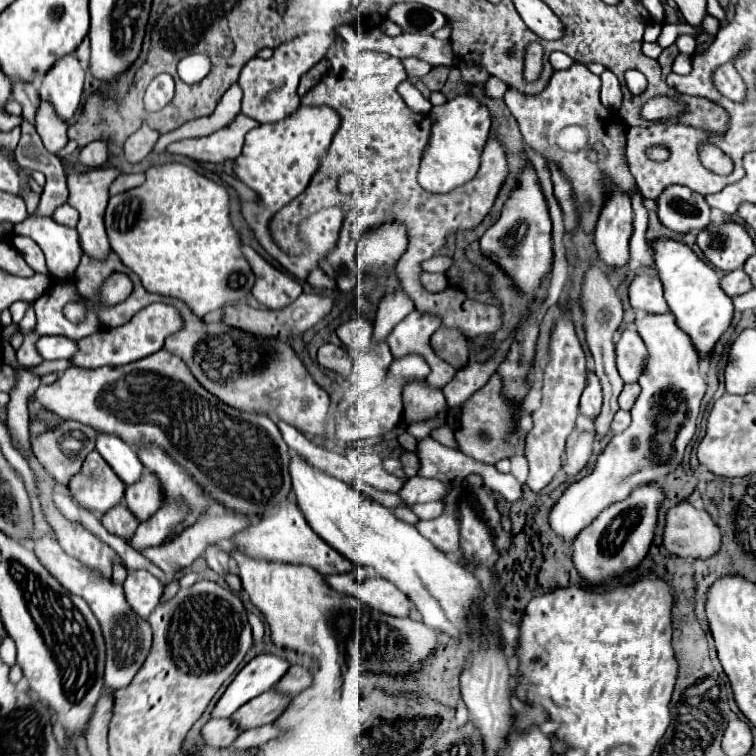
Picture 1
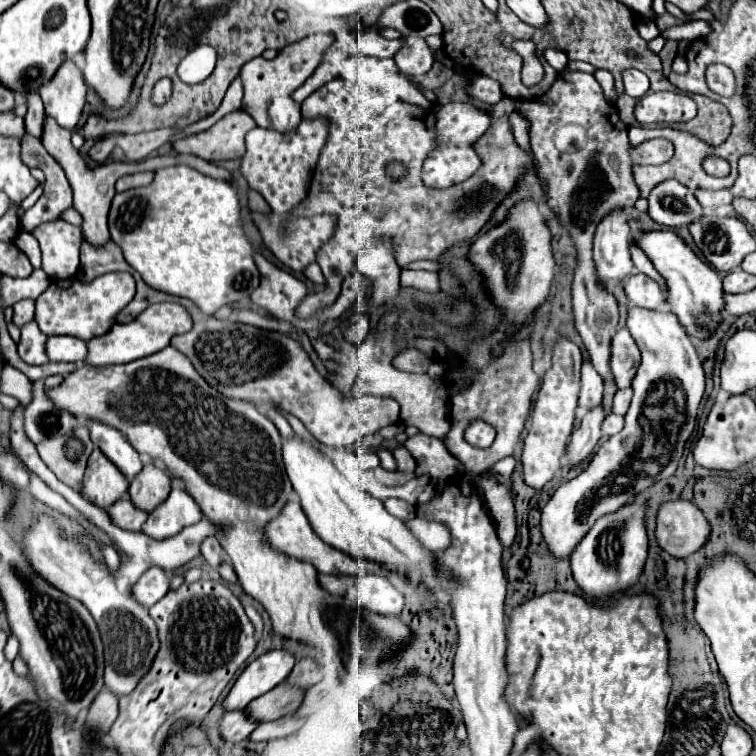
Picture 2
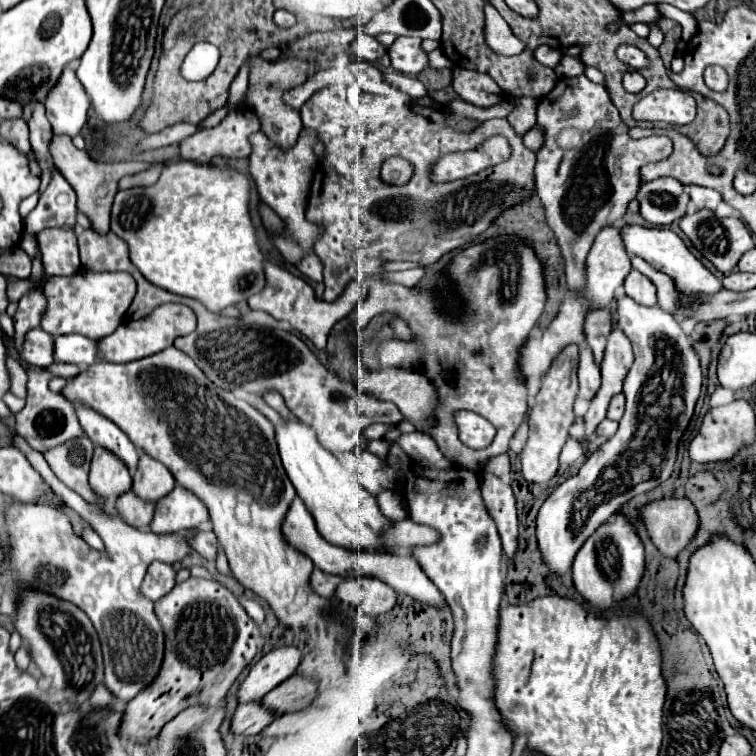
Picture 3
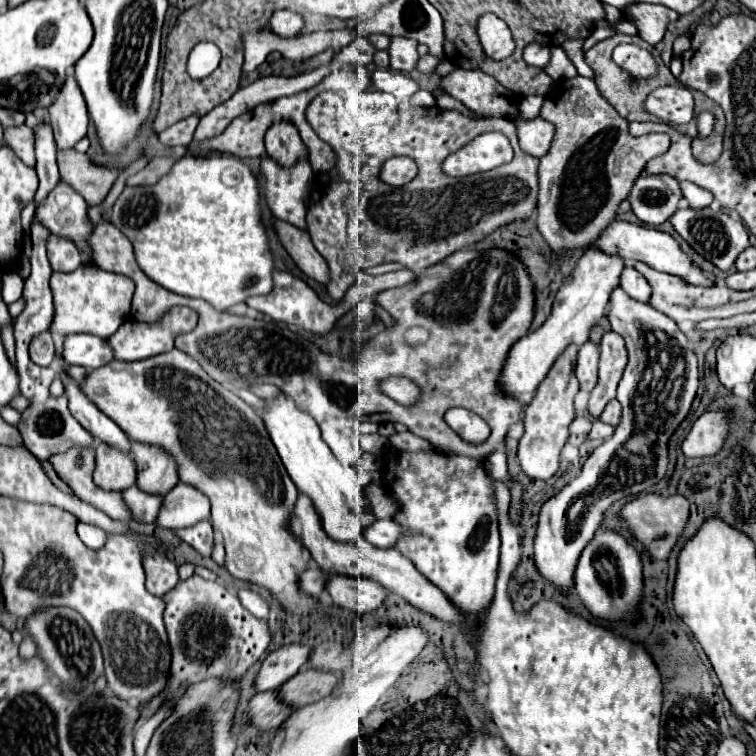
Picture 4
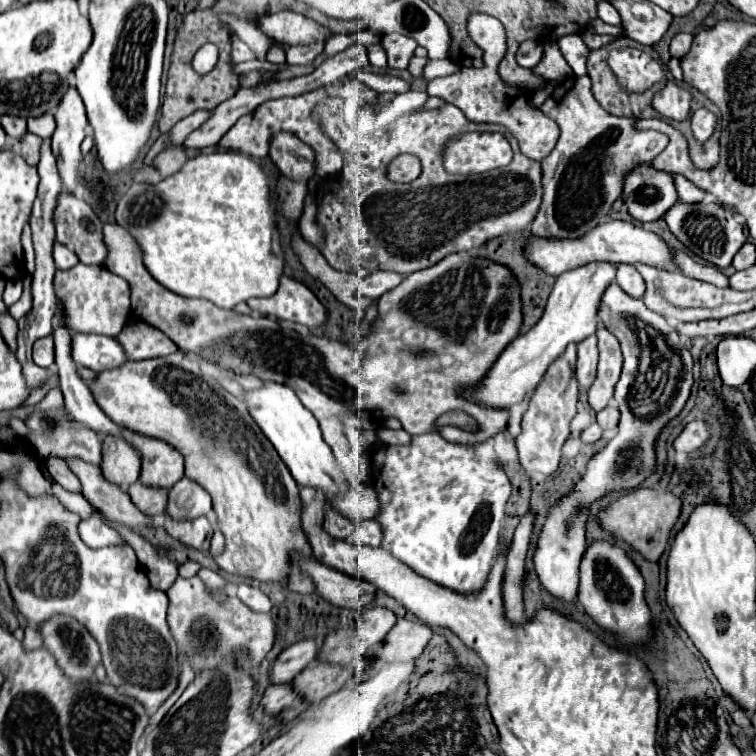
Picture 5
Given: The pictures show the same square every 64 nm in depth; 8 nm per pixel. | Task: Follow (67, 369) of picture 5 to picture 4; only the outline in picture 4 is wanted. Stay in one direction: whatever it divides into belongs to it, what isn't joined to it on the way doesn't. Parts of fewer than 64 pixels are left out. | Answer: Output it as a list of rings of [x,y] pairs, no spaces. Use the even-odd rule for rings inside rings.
[[[64,372],[60,374],[60,378],[66,386],[66,396],[68,396],[68,402],[70,402],[72,416],[94,436],[94,440],[106,442],[106,444],[122,450],[122,452],[132,454],[128,436],[80,392],[76,382],[72,382]]]

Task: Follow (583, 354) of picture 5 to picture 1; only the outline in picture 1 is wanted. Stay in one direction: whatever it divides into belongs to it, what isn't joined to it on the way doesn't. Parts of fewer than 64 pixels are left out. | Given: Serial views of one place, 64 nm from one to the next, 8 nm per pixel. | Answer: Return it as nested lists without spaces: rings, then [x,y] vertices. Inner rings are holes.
[[[590,372],[588,374],[588,386],[582,392],[582,400],[580,400],[580,412],[588,418],[588,420],[596,420],[596,416],[600,414],[602,408],[602,388],[598,378]]]

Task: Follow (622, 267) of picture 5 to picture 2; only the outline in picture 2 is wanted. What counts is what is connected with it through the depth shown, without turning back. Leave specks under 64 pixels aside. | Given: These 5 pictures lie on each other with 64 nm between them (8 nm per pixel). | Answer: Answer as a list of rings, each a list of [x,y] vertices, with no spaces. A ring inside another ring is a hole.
[[[634,274],[626,280],[626,296],[634,306],[648,308],[648,310],[662,310],[666,306],[666,296],[656,280],[648,278],[646,274]]]

